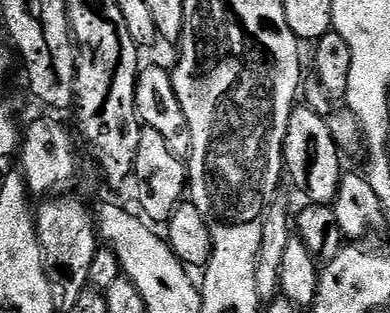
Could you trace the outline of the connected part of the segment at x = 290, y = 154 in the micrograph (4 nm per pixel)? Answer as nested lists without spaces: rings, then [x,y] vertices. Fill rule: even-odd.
[[[295,107],[288,122],[288,134],[284,142],[284,168],[290,176],[306,191],[306,200],[312,204],[333,205],[344,175],[343,157],[338,143],[332,138],[326,116],[314,108]]]

